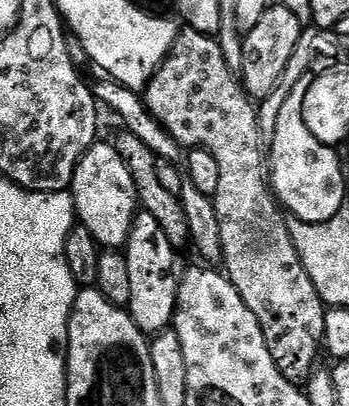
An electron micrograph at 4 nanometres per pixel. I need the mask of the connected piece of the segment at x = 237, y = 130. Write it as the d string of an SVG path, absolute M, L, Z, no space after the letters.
M186 27L176 32L175 42L166 59L159 64L159 69L152 75L141 96L153 119L165 126L171 138L184 150L204 149L213 155L213 159L217 159L217 167L221 167L221 184L217 186L217 195L213 200L217 223L221 223L222 268L233 287L237 287L241 299L245 299L245 307L249 307L257 323L261 323L265 347L269 347L269 355L273 355L277 371L281 371L281 375L290 381L306 382L317 368L315 356L321 353L327 309L297 255L297 247L289 235L288 218L273 196L269 169L265 164L265 142L258 129L256 102L248 97L236 72L226 65L218 40L210 33Z

